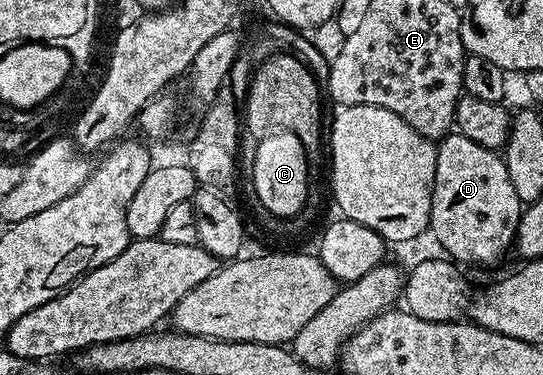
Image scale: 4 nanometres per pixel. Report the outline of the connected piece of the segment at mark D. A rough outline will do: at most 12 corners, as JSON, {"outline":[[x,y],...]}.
{"outline":[[437,144],[429,228],[461,266],[514,247],[522,211],[504,159]]}

